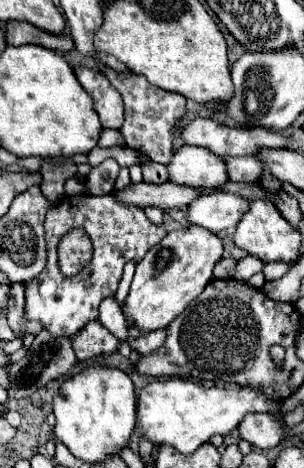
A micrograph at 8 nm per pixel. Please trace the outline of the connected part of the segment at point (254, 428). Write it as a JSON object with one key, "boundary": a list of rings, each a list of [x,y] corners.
{"boundary":[[[272,414],[248,416],[248,420],[244,420],[244,424],[240,424],[238,430],[244,440],[248,440],[254,448],[260,448],[260,450],[276,448],[286,438],[284,420]]]}

